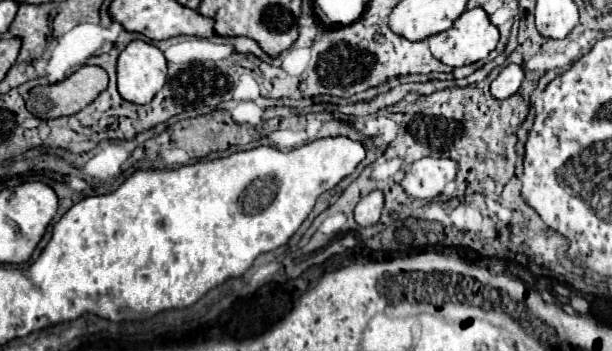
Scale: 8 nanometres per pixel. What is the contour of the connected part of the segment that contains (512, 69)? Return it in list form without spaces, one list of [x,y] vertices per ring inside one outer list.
[[[508,64],[508,66],[498,74],[498,78],[492,82],[490,94],[492,94],[494,98],[498,98],[498,100],[510,98],[512,94],[518,92],[522,80],[524,80],[524,68],[518,66],[518,64]]]

